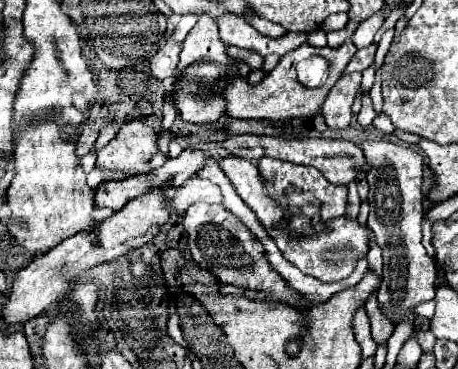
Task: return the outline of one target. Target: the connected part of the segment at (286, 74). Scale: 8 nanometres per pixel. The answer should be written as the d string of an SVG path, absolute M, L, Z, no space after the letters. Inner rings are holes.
M346 39L338 49L330 49L330 47L322 47L316 49L308 43L302 43L300 47L292 49L290 53L286 53L280 63L270 71L270 75L266 75L258 85L250 85L244 77L238 75L228 75L224 79L218 81L220 91L218 95L226 101L226 115L228 117L238 117L238 119L264 119L264 121L290 121L290 119L302 119L302 117L312 117L316 113L320 113L322 101L326 99L328 91L334 87L334 83L338 81L338 77L342 75L344 67L348 65L348 61L352 59L352 55L356 53L356 47L352 43L352 39ZM312 55L322 55L328 63L330 63L330 75L326 79L324 85L320 87L304 87L298 77L296 77L296 65Z

